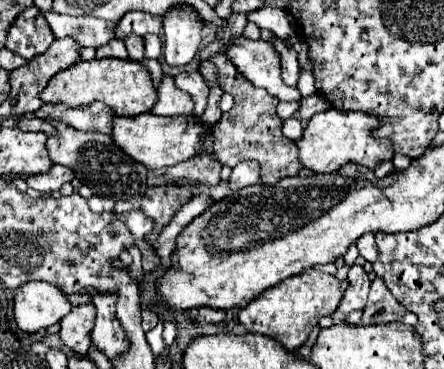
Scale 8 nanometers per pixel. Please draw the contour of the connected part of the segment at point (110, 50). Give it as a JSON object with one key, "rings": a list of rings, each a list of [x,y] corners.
{"rings":[[[110,40],[106,46],[96,50],[96,58],[128,58],[128,52],[124,48],[124,40]]]}

